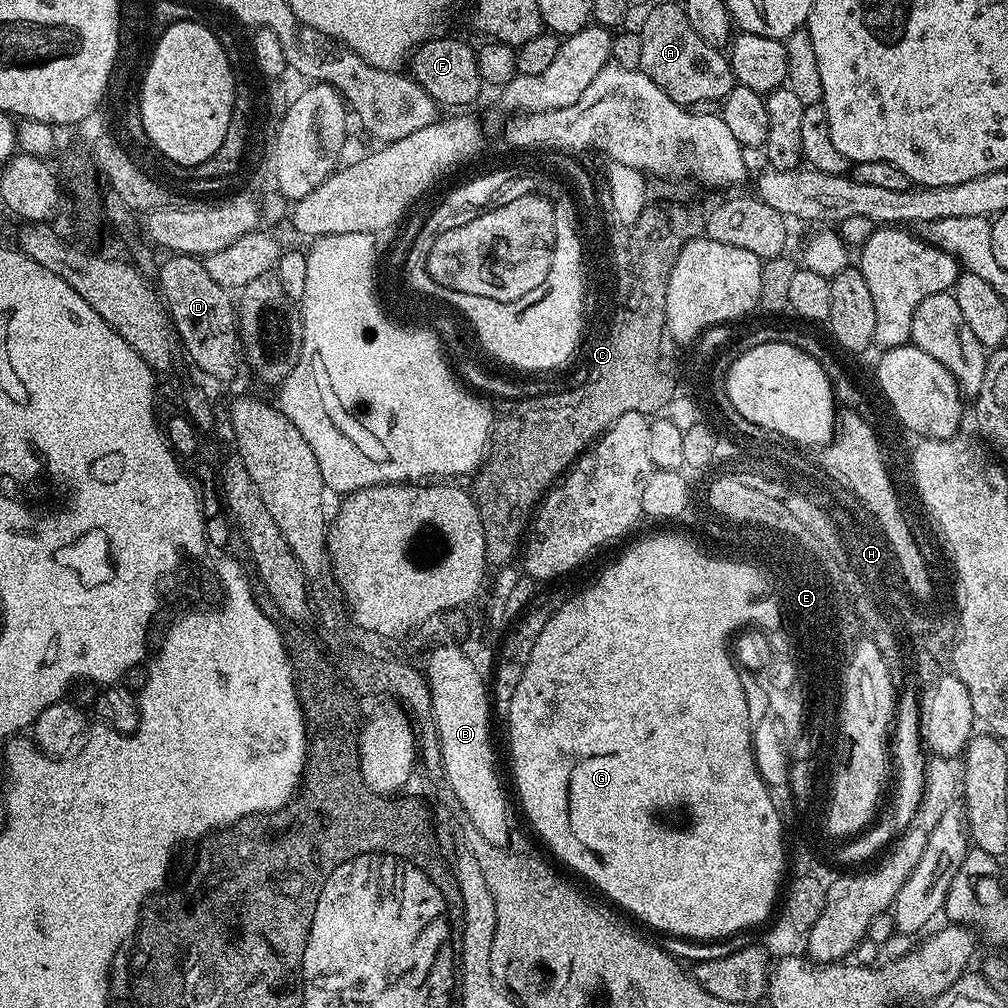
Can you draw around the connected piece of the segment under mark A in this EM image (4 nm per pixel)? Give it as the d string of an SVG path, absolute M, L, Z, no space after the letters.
M683 3L654 5L645 14L644 25L639 25L638 31L642 42L640 71L654 82L658 82L658 86L662 86L662 90L666 90L666 94L670 94L674 102L685 106L708 106L711 105L708 104L711 100L720 102L726 94L730 94L730 90L734 87L734 77L732 67L728 65L727 55L721 49L706 43L698 34L698 30L690 26L690 18L686 18Z

